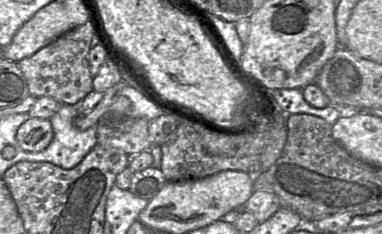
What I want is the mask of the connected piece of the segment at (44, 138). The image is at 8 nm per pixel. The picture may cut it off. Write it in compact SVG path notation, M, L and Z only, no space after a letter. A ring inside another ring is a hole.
M29 118L18 129L16 140L24 151L40 152L53 139L50 119Z

